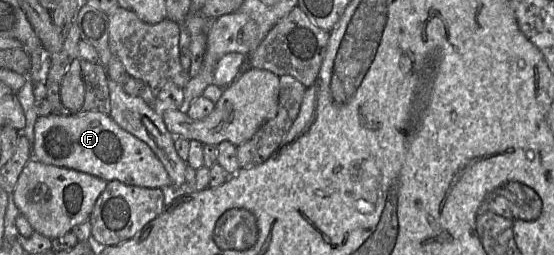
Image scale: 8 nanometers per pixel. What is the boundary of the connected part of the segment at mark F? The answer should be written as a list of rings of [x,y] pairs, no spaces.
[[[98,111],[78,112],[69,116],[55,113],[39,116],[34,126],[31,160],[85,172],[107,182],[118,180],[127,185],[161,188],[162,190],[168,190],[172,187],[165,167],[151,148],[142,140],[123,130],[109,115]]]

